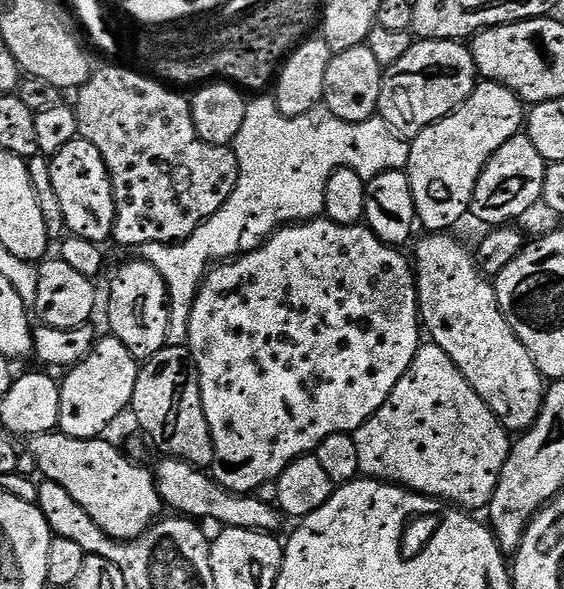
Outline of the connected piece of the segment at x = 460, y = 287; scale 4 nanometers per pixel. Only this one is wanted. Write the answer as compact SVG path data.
M425 234L422 240L416 241L417 244L417 260L415 259L415 275L417 277L417 307L421 310L421 322L424 331L427 333L428 339L439 345L446 354L451 358L451 362L455 362L455 366L463 374L463 378L467 378L467 382L479 394L479 398L483 398L483 402L491 411L496 414L501 424L513 434L524 434L533 427L541 414L541 407L545 401L545 393L547 391L546 377L541 375L541 371L535 366L533 356L523 346L523 342L513 333L513 328L507 322L507 318L503 314L503 310L497 301L496 287L483 275L482 265L479 263L478 257L469 253L469 248L465 244L460 244L453 237L453 234Z

